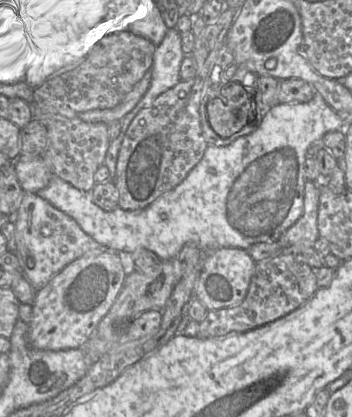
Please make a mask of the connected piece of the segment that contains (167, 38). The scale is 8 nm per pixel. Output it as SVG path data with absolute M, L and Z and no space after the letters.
M167 28L162 41L156 46L151 66L152 77L149 88L135 109L139 111L151 104L162 92L180 81L180 64L183 57L181 36L175 28Z

